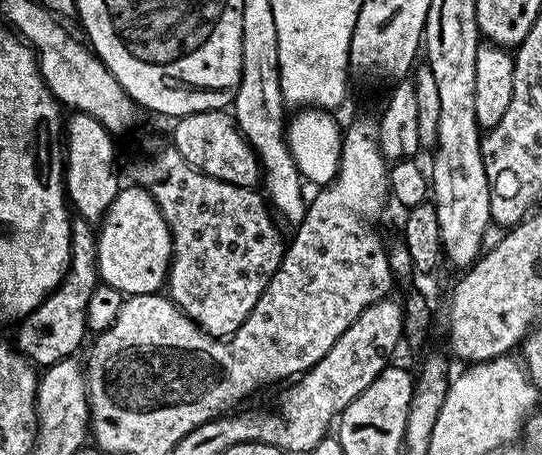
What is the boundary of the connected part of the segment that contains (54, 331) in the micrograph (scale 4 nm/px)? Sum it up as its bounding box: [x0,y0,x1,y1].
[16,219,97,367]

